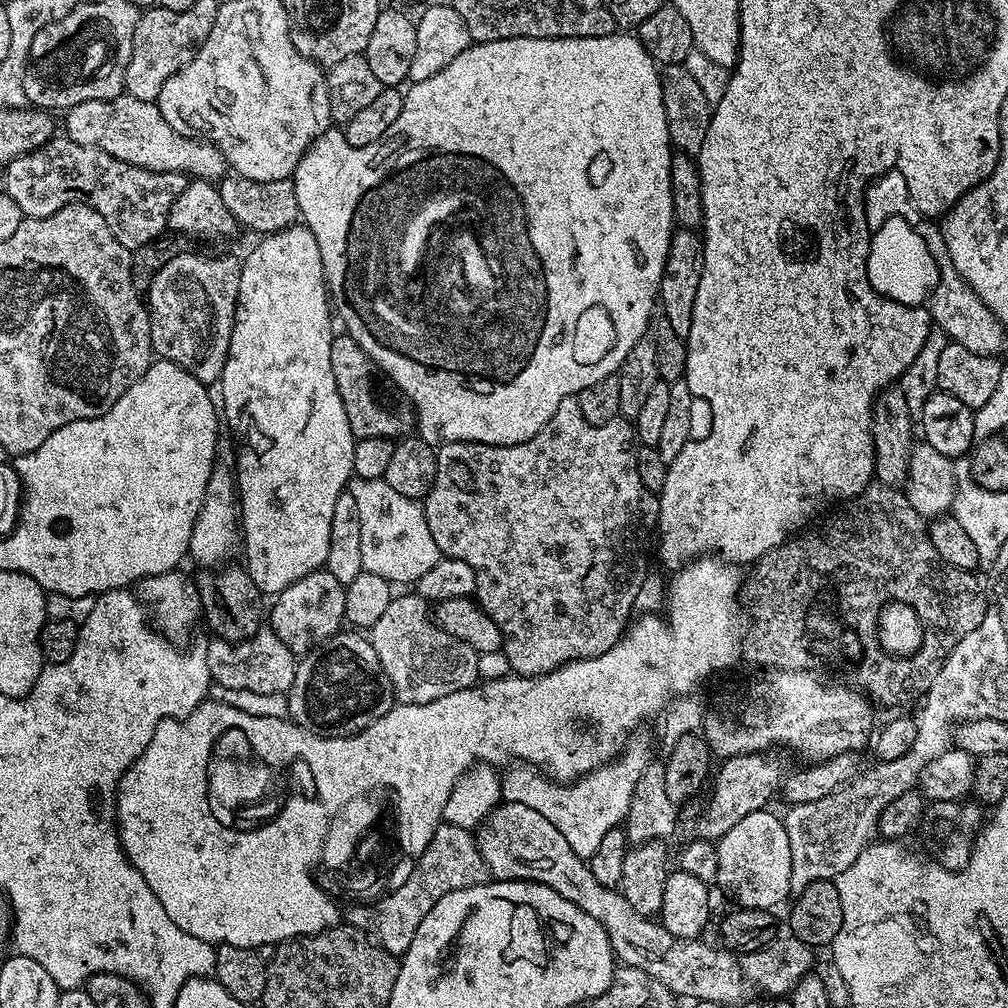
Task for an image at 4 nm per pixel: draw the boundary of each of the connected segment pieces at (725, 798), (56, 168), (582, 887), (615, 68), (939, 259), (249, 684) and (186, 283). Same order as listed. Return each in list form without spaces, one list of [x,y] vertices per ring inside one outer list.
[[[755,752],[754,754],[742,754],[730,756],[723,761],[724,764],[715,769],[714,779],[710,784],[712,797],[696,824],[695,835],[701,840],[717,841],[722,839],[726,830],[731,830],[737,822],[742,822],[746,814],[765,811],[768,804],[775,797],[782,783],[782,771],[780,764],[775,760],[775,755]]]
[[[53,138],[28,155],[14,158],[2,173],[4,173],[3,191],[18,204],[25,217],[46,218],[62,210],[62,206],[67,204],[85,204],[98,210],[98,214],[106,218],[106,226],[114,230],[114,238],[118,238],[118,242],[122,242],[122,246],[126,246],[129,250],[165,235],[170,206],[174,206],[174,198],[182,194],[182,190],[189,182],[189,177],[183,172],[155,172],[149,168],[139,168],[122,162],[102,150],[87,148],[67,138],[61,140]]]
[[[501,802],[496,805],[492,813],[480,824],[474,832],[476,845],[486,862],[489,873],[497,880],[529,880],[542,886],[550,886],[550,890],[558,890],[562,898],[568,902],[574,902],[578,910],[590,914],[594,922],[606,930],[606,934],[612,943],[612,955],[623,967],[643,970],[650,974],[650,978],[658,978],[662,986],[666,986],[672,991],[673,996],[683,998],[685,996],[689,1002],[705,1000],[706,1002],[718,1002],[721,1006],[736,1004],[740,999],[743,1001],[750,991],[750,985],[744,978],[744,971],[740,969],[740,961],[729,949],[723,946],[715,948],[712,944],[703,944],[703,939],[697,938],[674,938],[670,930],[666,930],[659,919],[651,916],[638,914],[630,902],[616,888],[607,888],[590,874],[587,859],[578,854],[570,847],[570,842],[562,838],[562,833],[558,831],[558,826],[554,822],[542,818],[538,810],[530,806],[522,806],[522,802]]]
[[[617,30],[609,36],[599,36],[598,38],[506,38],[498,42],[475,42],[469,44],[454,62],[450,62],[438,74],[434,74],[425,80],[415,81],[411,85],[409,92],[403,93],[404,109],[402,114],[398,114],[398,122],[378,138],[378,142],[370,142],[370,146],[350,146],[346,142],[343,131],[329,130],[323,132],[321,136],[311,144],[302,154],[298,166],[290,177],[292,184],[296,187],[296,197],[300,207],[300,220],[305,228],[314,234],[314,242],[318,242],[318,254],[322,254],[322,266],[324,267],[324,282],[328,285],[328,295],[331,307],[335,315],[344,323],[343,331],[366,354],[370,354],[373,362],[400,387],[401,392],[412,404],[414,413],[414,428],[419,439],[425,440],[427,444],[439,446],[441,444],[453,444],[459,440],[474,442],[475,444],[521,444],[550,418],[554,418],[554,410],[558,410],[558,402],[567,396],[575,396],[576,393],[586,390],[586,386],[594,386],[594,382],[602,382],[602,378],[617,375],[620,371],[620,363],[634,350],[638,341],[645,339],[650,325],[653,323],[652,311],[655,313],[658,308],[658,297],[660,294],[660,283],[662,274],[666,266],[666,258],[670,250],[670,242],[674,231],[674,217],[672,214],[672,191],[670,190],[670,166],[674,149],[672,139],[666,126],[666,110],[662,102],[662,86],[660,85],[661,69],[658,67],[652,55],[649,54],[639,39],[635,35],[623,36],[623,31]]]
[[[936,223],[923,226],[922,233],[926,246],[929,247],[930,254],[937,263],[938,270],[937,284],[926,301],[933,325],[943,332],[951,343],[966,346],[968,350],[974,350],[974,354],[983,356],[1000,354],[1004,348],[1006,329],[1000,325],[998,318],[986,306],[986,302],[982,302],[982,298],[978,298],[978,294],[968,285],[966,278],[962,278],[962,274],[958,274],[950,250],[946,250],[946,238],[941,225]]]
[[[257,630],[248,640],[234,645],[219,638],[213,641],[206,648],[208,669],[221,689],[256,691],[258,694],[286,694],[290,690],[298,660],[271,630]]]
[[[200,255],[179,256],[166,262],[148,287],[146,307],[152,327],[153,353],[212,386],[219,381],[230,350],[241,261],[232,256]]]

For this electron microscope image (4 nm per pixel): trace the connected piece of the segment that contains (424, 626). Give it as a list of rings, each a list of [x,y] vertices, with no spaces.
[[[393,595],[390,606],[370,629],[370,639],[388,676],[392,695],[401,704],[425,704],[463,688],[471,688],[481,679],[478,670],[480,653],[466,642],[446,634],[432,618],[429,601],[422,597]]]

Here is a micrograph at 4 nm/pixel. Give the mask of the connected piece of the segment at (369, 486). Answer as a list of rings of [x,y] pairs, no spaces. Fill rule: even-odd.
[[[353,479],[350,490],[354,494],[354,502],[358,506],[358,522],[362,526],[362,566],[365,572],[378,574],[378,578],[391,581],[392,576],[409,576],[415,578],[426,574],[434,562],[442,559],[434,537],[430,535],[430,526],[426,526],[426,514],[423,503],[406,498],[406,494],[398,494],[384,479]]]

